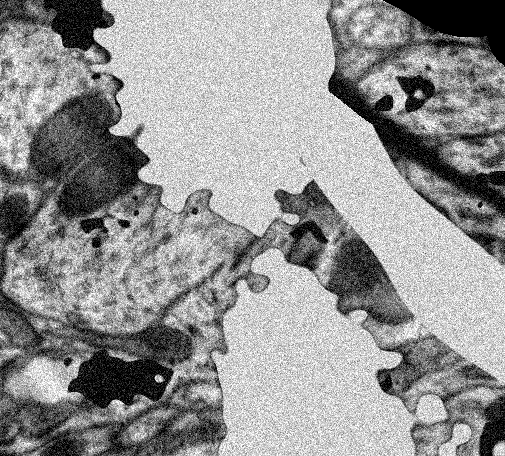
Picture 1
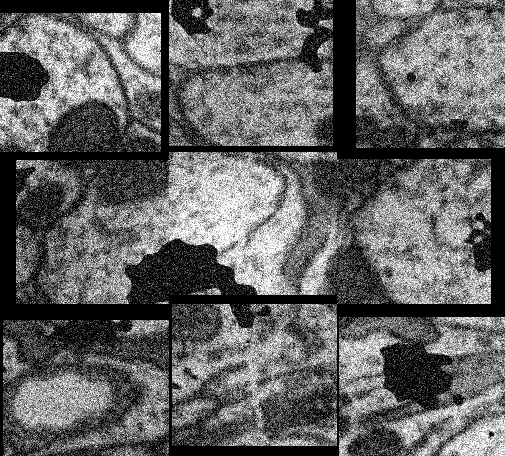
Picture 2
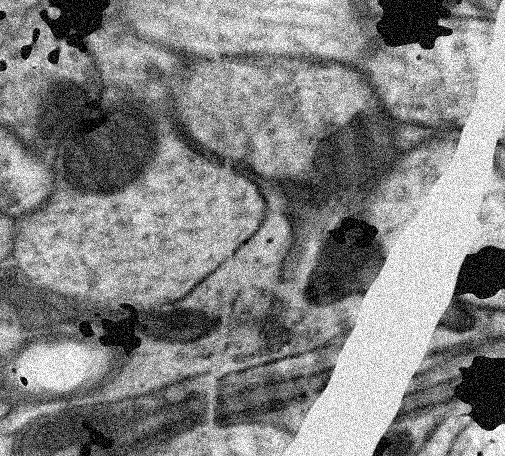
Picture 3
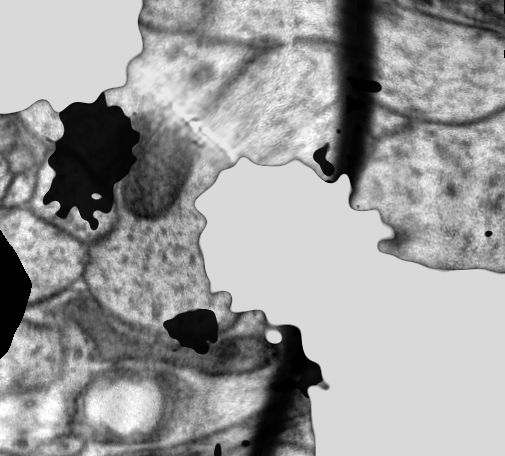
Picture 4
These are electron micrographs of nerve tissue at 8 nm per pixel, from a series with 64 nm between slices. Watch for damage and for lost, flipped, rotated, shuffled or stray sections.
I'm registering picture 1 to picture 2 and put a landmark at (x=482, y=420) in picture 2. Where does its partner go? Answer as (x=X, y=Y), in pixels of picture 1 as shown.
(x=462, y=390)

